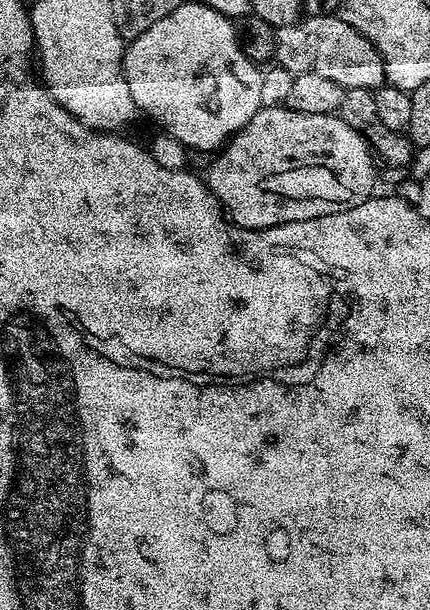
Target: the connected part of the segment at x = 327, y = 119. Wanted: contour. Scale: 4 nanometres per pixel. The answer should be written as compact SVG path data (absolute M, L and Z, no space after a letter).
M264 105L259 108L259 112L240 131L227 140L225 146L215 157L216 159L212 161L207 175L205 174L207 188L218 199L219 206L223 208L231 222L238 225L238 227L247 227L251 231L263 231L267 227L280 227L286 223L296 223L297 221L305 221L313 217L325 217L333 213L341 213L345 209L353 209L357 205L364 203L366 199L372 198L374 191L371 190L374 189L375 185L377 186L377 163L373 158L371 148L368 147L367 142L345 120L339 118L338 114L297 113L293 109L286 107L286 105L279 105L279 107Z

